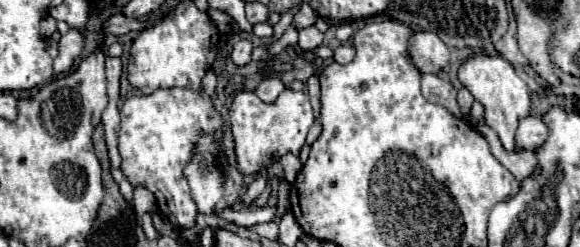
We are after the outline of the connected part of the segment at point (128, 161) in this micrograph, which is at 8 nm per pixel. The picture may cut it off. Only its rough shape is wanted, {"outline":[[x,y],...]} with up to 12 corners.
{"outline":[[215,73],[203,89],[127,97],[121,171],[181,229],[197,203],[185,165],[223,145]]}

